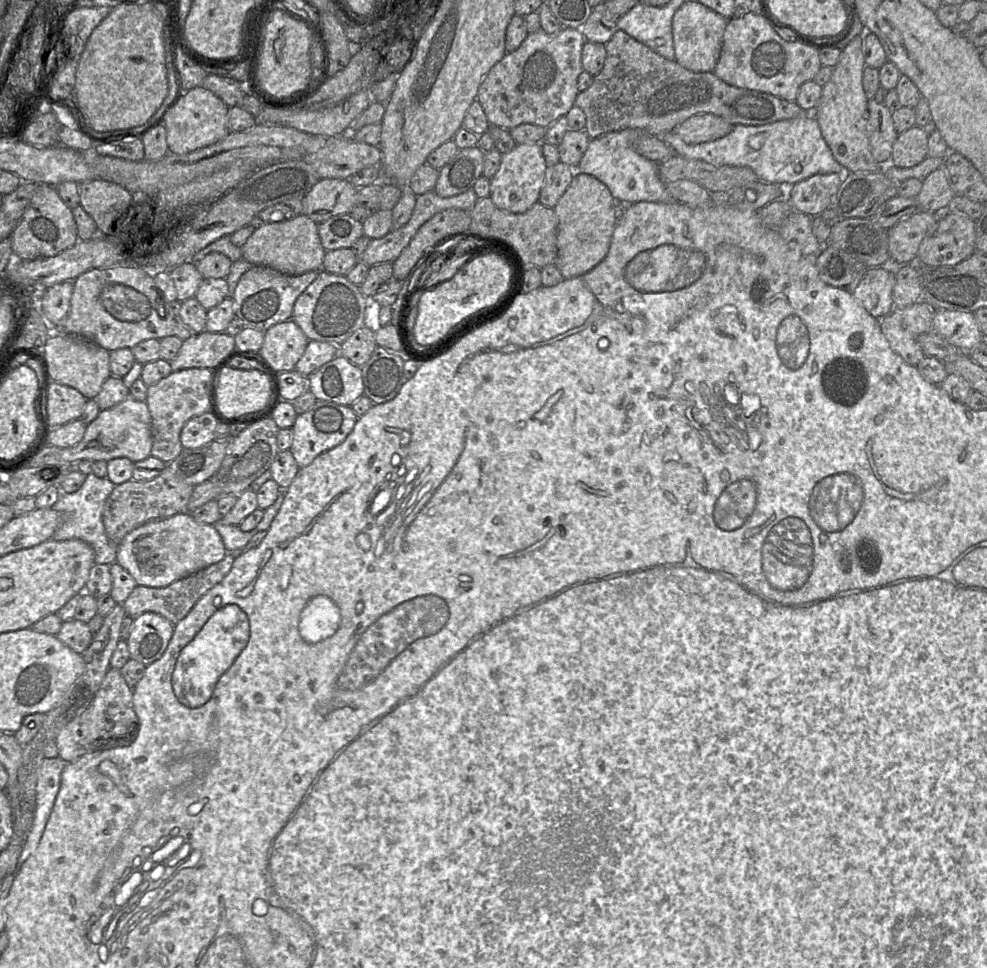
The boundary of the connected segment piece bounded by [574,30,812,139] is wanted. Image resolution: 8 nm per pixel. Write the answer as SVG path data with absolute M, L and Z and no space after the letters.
M617 30L612 36L612 38L605 44L605 48L606 48L607 57L602 71L598 75L594 76L593 83L587 90L578 93L574 102L574 105L582 109L585 114L586 117L585 132L587 133L590 139L597 138L609 132L620 131L627 128L637 129L643 133L653 136L661 136L664 135L665 133L673 131L673 129L679 124L681 124L683 121L698 114L715 114L717 116L725 118L735 126L738 124L764 125L780 120L792 119L806 113L812 113L812 112L805 112L795 101L787 101L783 98L780 98L778 96L766 92L760 92L760 91L750 90L746 88L738 88L729 85L724 81L722 81L720 78L718 78L713 72L690 71L682 67L680 64L678 64L676 60L668 60L663 56L659 55L658 53L654 52L648 46L640 43L639 41L637 41L636 39L625 33L623 30Z

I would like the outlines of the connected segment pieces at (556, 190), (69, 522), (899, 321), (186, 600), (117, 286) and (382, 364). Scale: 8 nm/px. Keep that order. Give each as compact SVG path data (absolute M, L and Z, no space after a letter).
M561 161L555 165L547 166L538 202L546 207L554 208L570 185L574 171L575 169L573 167Z
M94 473L86 475L86 479L79 490L73 493L62 493L57 502L51 507L62 514L62 522L51 539L65 541L79 539L88 543L94 550L95 564L111 565L116 562L117 545L107 536L103 524L103 510L106 499L115 488L107 477L97 477Z
M919 301L918 303L914 303L907 307L893 308L893 310L888 315L883 317L880 321L882 333L884 334L885 338L888 340L890 347L893 349L894 352L900 355L906 363L912 366L918 365L918 363L925 357L925 354L922 351L917 341L917 338L919 335L923 333L928 333L930 331L933 331L932 320L935 310L944 310L944 309L934 309L926 302Z
M227 552L226 556L220 562L212 564L193 575L180 579L166 587L153 588L137 585L122 604L126 615L136 618L145 612L153 612L165 617L172 624L177 624L187 616L196 602L206 592L224 579L231 570L234 560L235 558Z
M110 267L91 269L73 281L68 315L60 327L51 328L114 351L132 348L145 340L173 336L175 325L170 302L157 288L152 272L140 267Z
M377 345L368 361L361 366L364 395L369 397L373 404L388 402L399 393L406 382L403 370L404 361L405 358L398 353Z

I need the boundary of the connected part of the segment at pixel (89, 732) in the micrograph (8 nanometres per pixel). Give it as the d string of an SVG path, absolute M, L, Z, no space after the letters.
M110 668L93 700L86 710L58 733L55 742L58 757L66 763L95 751L128 745L138 728L138 718L132 705L133 689L129 687L120 670Z

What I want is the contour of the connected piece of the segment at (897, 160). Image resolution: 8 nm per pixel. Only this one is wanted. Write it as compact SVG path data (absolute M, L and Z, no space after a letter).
M920 126L900 133L893 144L890 163L899 168L911 168L928 156L928 136Z

